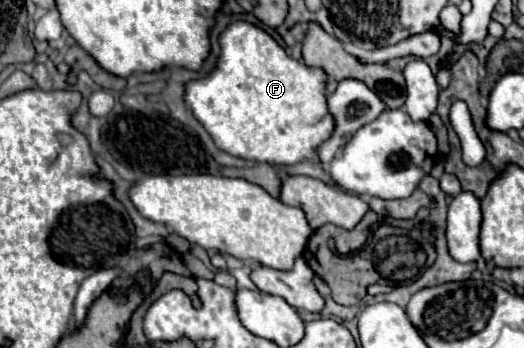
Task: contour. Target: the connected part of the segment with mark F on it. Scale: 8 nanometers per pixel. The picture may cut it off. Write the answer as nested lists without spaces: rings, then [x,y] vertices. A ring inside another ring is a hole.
[[[246,21],[230,23],[218,41],[222,53],[214,73],[186,85],[186,103],[194,117],[206,127],[214,143],[234,157],[270,165],[296,165],[302,159],[316,159],[318,147],[334,133],[334,119],[330,119],[324,93],[326,73],[292,59],[266,31]]]

